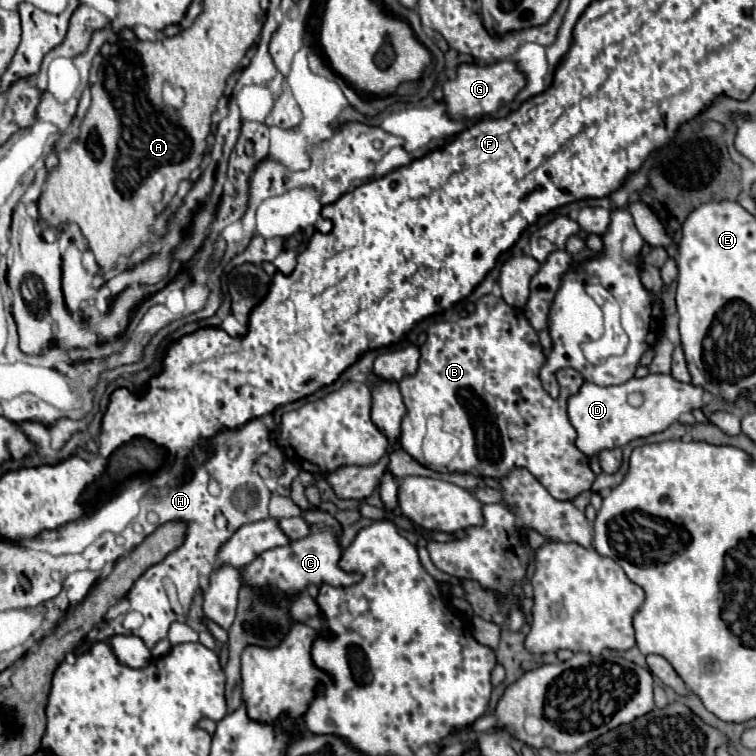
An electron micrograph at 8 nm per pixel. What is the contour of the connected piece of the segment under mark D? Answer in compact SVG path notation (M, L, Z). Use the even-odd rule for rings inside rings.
M648 374L644 378L630 378L618 386L598 386L584 382L578 394L568 398L568 418L576 428L576 448L588 460L602 450L622 448L634 438L646 438L650 434L666 430L682 414L702 408L702 394L698 386L674 380L670 374ZM630 394L636 394L636 406L630 404Z

